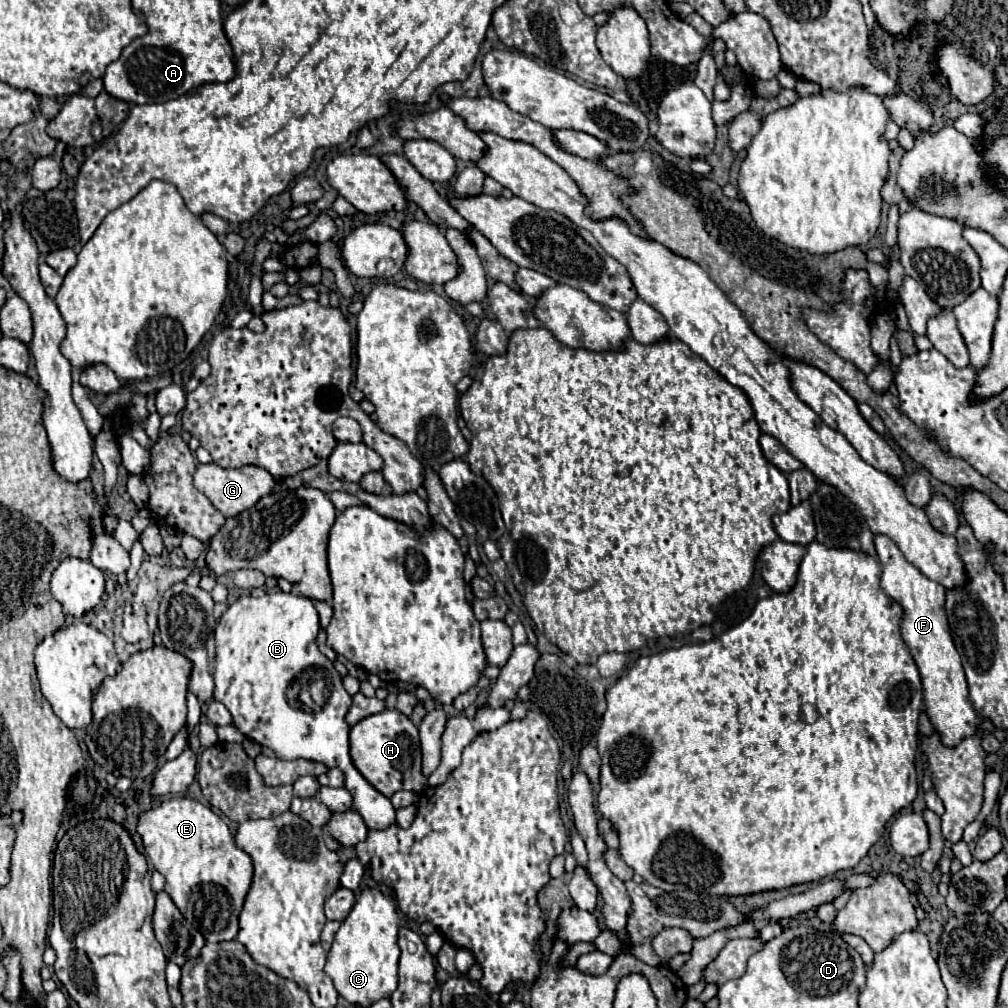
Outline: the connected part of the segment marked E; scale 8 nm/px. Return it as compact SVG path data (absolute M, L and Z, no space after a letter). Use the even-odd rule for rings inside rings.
M169 798L141 814L137 832L141 834L149 862L155 866L155 870L159 870L165 876L165 892L171 896L185 920L203 934L205 942L233 940L239 930L239 912L251 888L253 862L251 856L235 844L229 826L199 800Z

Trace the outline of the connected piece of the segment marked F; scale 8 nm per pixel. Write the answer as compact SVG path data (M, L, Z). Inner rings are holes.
M877 534L875 548L877 548L879 564L883 568L881 588L889 598L893 598L903 608L901 636L909 646L911 656L921 674L921 682L925 690L925 710L931 718L933 728L939 730L939 734L943 734L943 742L947 742L947 746L955 746L959 738L965 738L967 734L975 734L975 726L979 726L979 716L969 702L969 690L961 666L961 656L949 634L947 616L943 610L945 588L939 582L929 580L919 568L907 562L903 552L897 548L897 544L891 538Z

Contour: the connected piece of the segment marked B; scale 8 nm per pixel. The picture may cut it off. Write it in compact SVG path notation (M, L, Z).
M277 590L277 592L265 592L265 594L261 594L261 596L247 596L247 594L245 594L245 596L239 596L239 600L233 602L233 604L223 612L223 616L219 618L217 628L215 628L217 656L215 656L215 694L213 694L213 698L219 700L219 702L223 702L223 704L227 706L227 710L229 710L231 716L233 716L233 724L239 728L239 732L241 732L243 736L247 736L249 740L255 740L255 742L261 744L261 746L271 748L271 750L277 754L277 758L281 758L281 760L307 758L307 760L323 762L327 768L339 768L339 770L343 770L343 774L345 774L345 784L347 784L345 788L347 788L347 790L351 792L351 796L353 796L353 810L361 814L361 818L363 818L363 822L367 822L367 828L369 828L369 830L385 830L385 828L389 828L389 826L395 824L395 808L393 808L391 800L385 798L381 792L377 792L377 790L359 774L359 770L357 770L357 768L353 766L353 762L351 762L351 756L349 756L349 726L345 724L345 714L347 714L347 710L349 710L353 698L345 692L345 688L343 688L343 684L341 684L339 672L333 668L333 662L327 660L327 658L319 652L319 648L317 648L317 632L319 632L319 614L317 614L313 602L311 602L309 598L305 598L305 596L297 596L297 594L291 594L291 592L285 594L285 592L281 592L281 590Z

